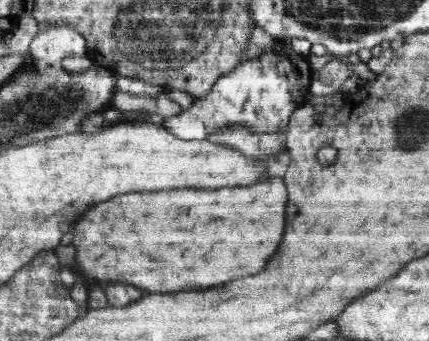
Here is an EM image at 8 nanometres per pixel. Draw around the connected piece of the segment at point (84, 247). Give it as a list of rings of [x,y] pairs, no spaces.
[[[283,177],[269,179],[271,183],[259,183],[259,187],[221,187],[219,191],[155,191],[155,193],[127,193],[117,195],[111,201],[95,205],[85,217],[75,225],[75,247],[77,247],[77,267],[83,277],[95,281],[123,281],[131,283],[139,289],[151,293],[173,293],[173,291],[189,291],[189,289],[205,289],[219,283],[227,283],[231,279],[243,275],[255,275],[259,267],[263,267],[263,259],[279,247],[279,231],[283,231],[283,207],[287,207],[287,187],[283,187]]]

